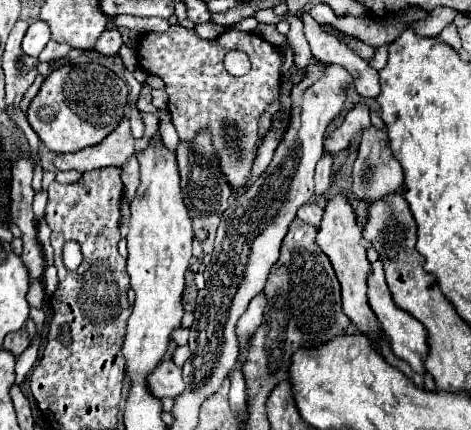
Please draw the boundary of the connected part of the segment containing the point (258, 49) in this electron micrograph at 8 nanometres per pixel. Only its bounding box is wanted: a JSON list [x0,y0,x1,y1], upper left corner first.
[138,24,282,192]

